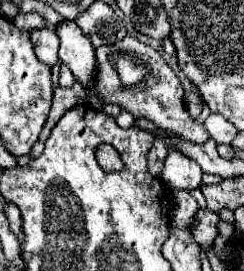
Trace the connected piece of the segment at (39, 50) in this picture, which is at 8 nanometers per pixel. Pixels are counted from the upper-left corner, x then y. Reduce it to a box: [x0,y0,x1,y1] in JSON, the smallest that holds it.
[30,27,58,67]

